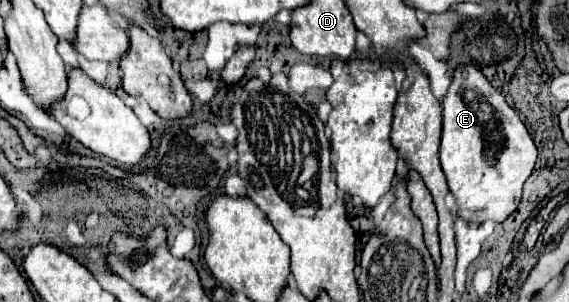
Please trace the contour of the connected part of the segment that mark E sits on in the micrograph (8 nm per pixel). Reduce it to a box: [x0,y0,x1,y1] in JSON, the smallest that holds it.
[440,66,536,222]

